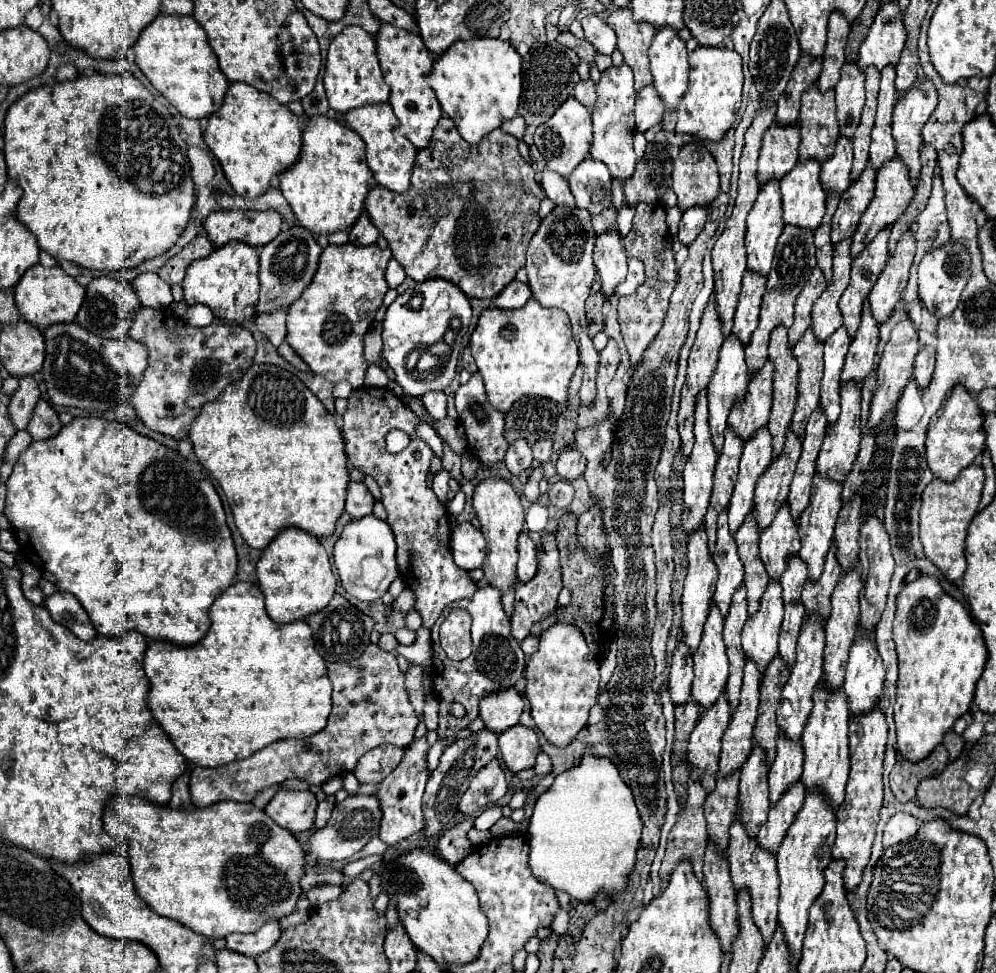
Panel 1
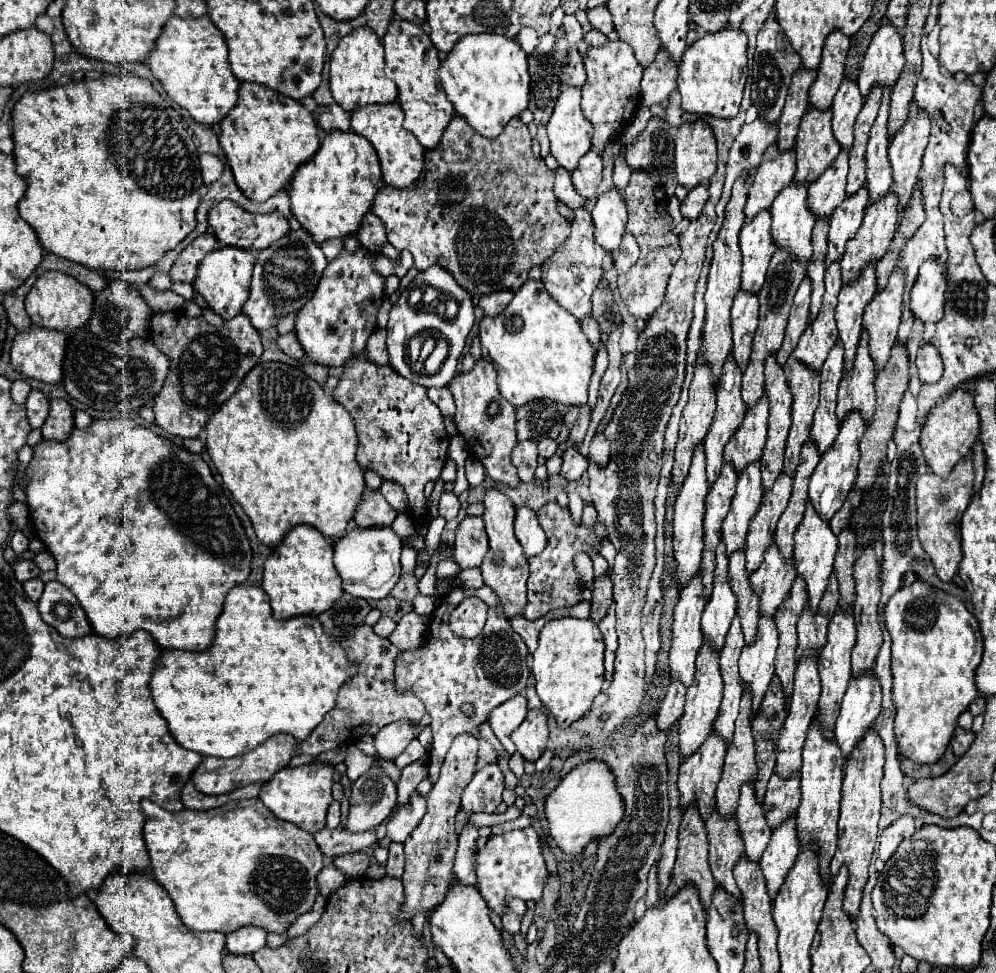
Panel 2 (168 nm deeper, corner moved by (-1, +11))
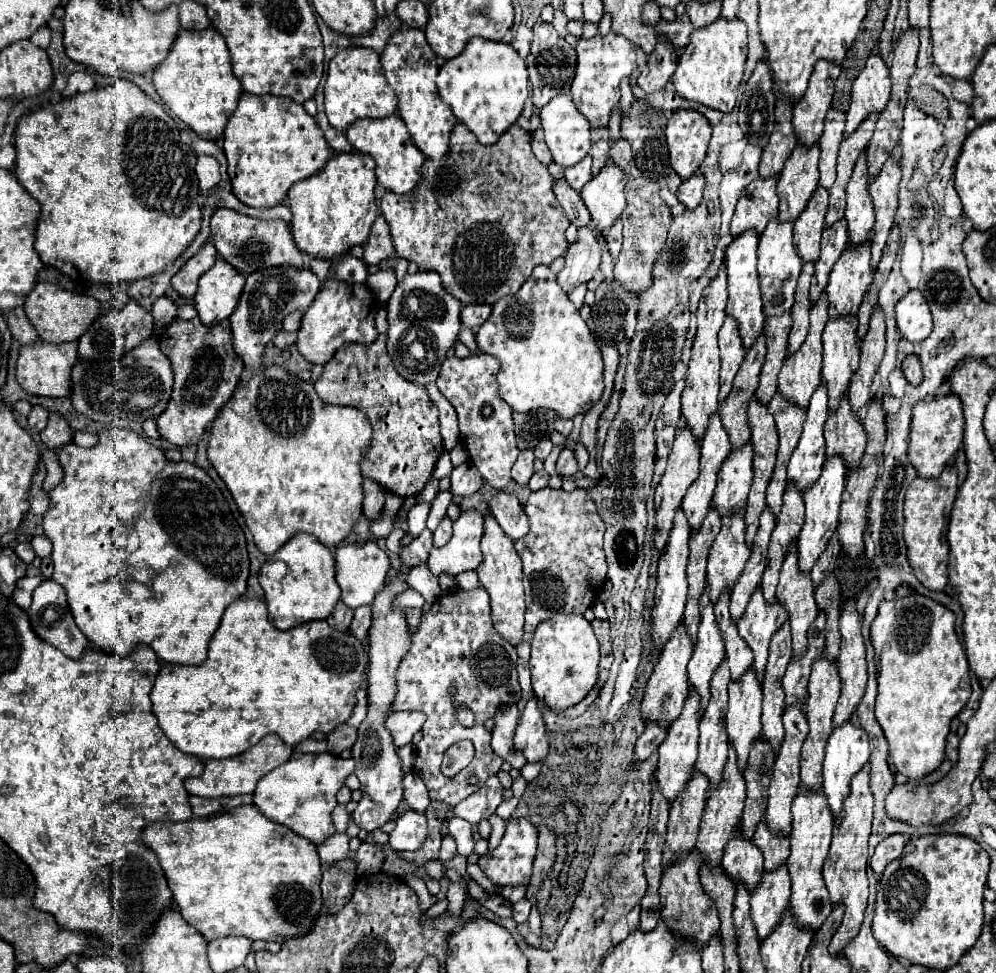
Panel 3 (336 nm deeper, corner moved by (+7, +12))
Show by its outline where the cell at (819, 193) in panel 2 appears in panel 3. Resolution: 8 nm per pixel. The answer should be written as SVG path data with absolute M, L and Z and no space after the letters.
M818 188L810 198L806 210L794 222L794 242L802 264L816 262L820 256L820 236L826 210L828 210L828 192L824 188Z

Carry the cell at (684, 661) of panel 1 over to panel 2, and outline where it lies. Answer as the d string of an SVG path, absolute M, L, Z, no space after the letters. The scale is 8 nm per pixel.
M672 679L672 683L668 685L666 697L660 703L660 711L658 711L658 727L668 731L682 715L684 711L684 695L686 695L686 687L678 683L678 679Z

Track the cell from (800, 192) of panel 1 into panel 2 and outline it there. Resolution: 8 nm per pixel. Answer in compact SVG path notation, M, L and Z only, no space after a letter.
M790 183L774 199L772 207L772 239L776 245L788 247L798 259L812 257L810 235L816 223L808 207L808 183Z

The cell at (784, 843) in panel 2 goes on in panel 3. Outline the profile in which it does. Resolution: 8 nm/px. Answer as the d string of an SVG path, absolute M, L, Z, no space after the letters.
M780 866L774 872L764 872L760 886L754 890L750 898L750 918L756 926L760 942L780 924L788 902L790 902L788 868Z

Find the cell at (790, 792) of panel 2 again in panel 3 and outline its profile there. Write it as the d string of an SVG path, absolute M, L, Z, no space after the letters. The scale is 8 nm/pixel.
M764 820L756 828L756 834L754 834L752 842L764 854L764 868L766 870L776 870L776 868L780 868L780 864L786 864L788 854L790 854L790 840L788 838L778 838L776 834L772 834Z

